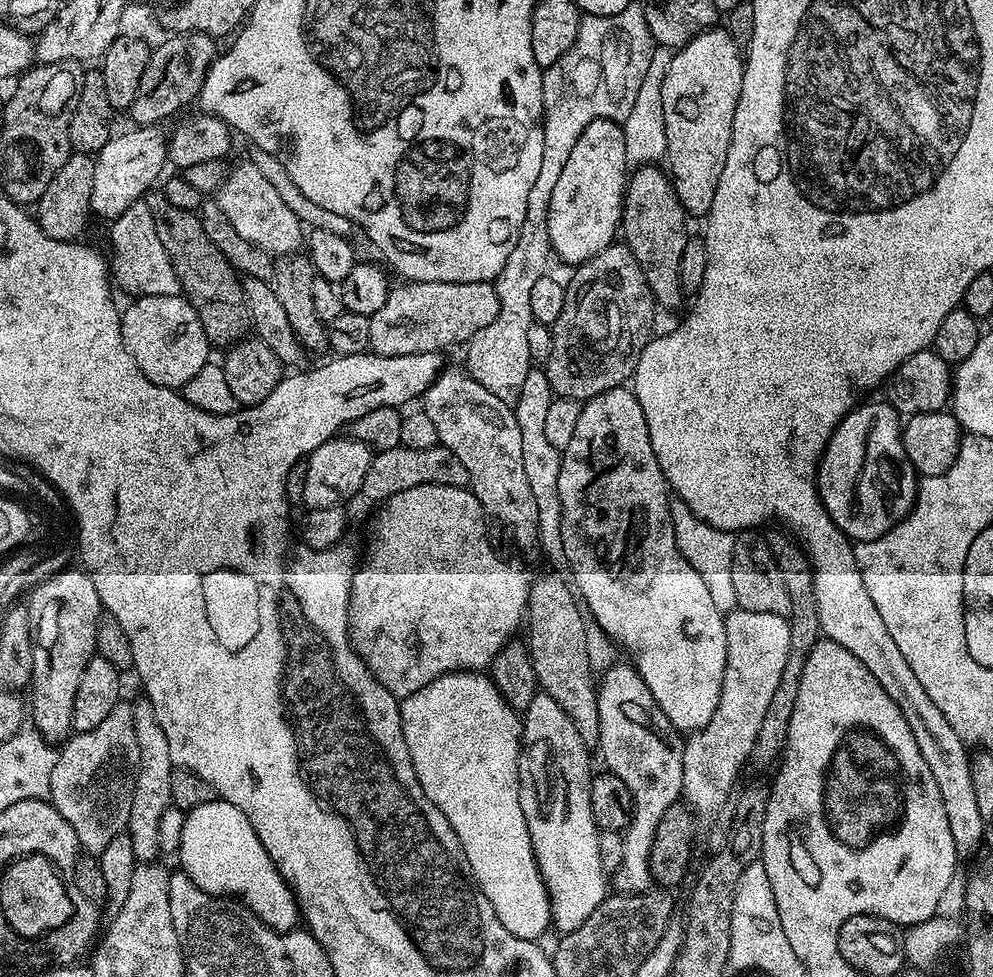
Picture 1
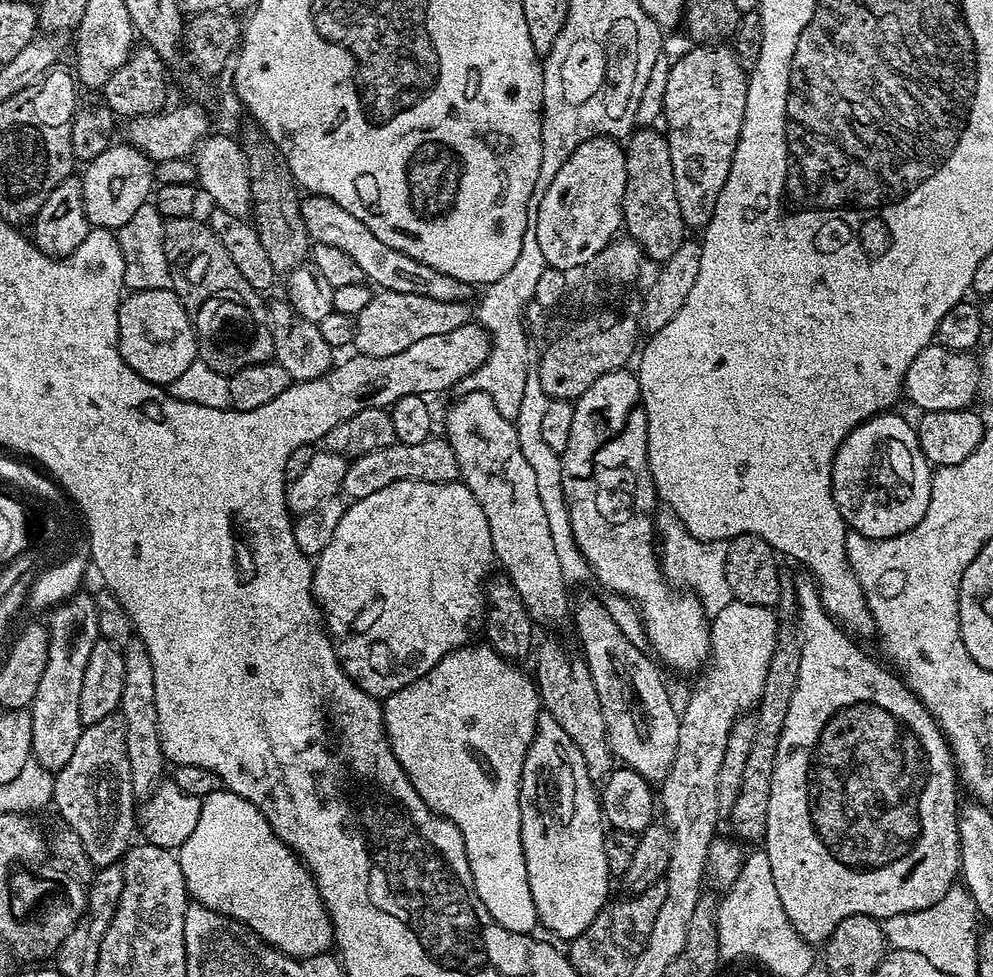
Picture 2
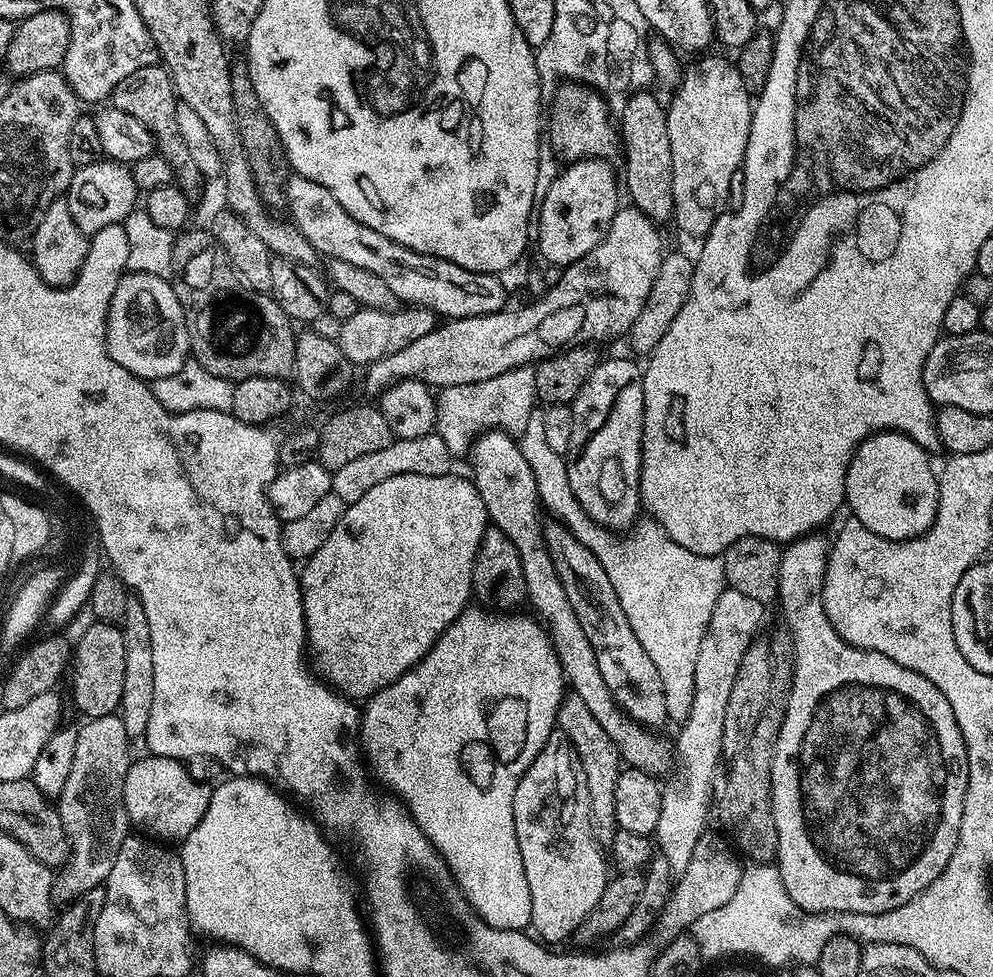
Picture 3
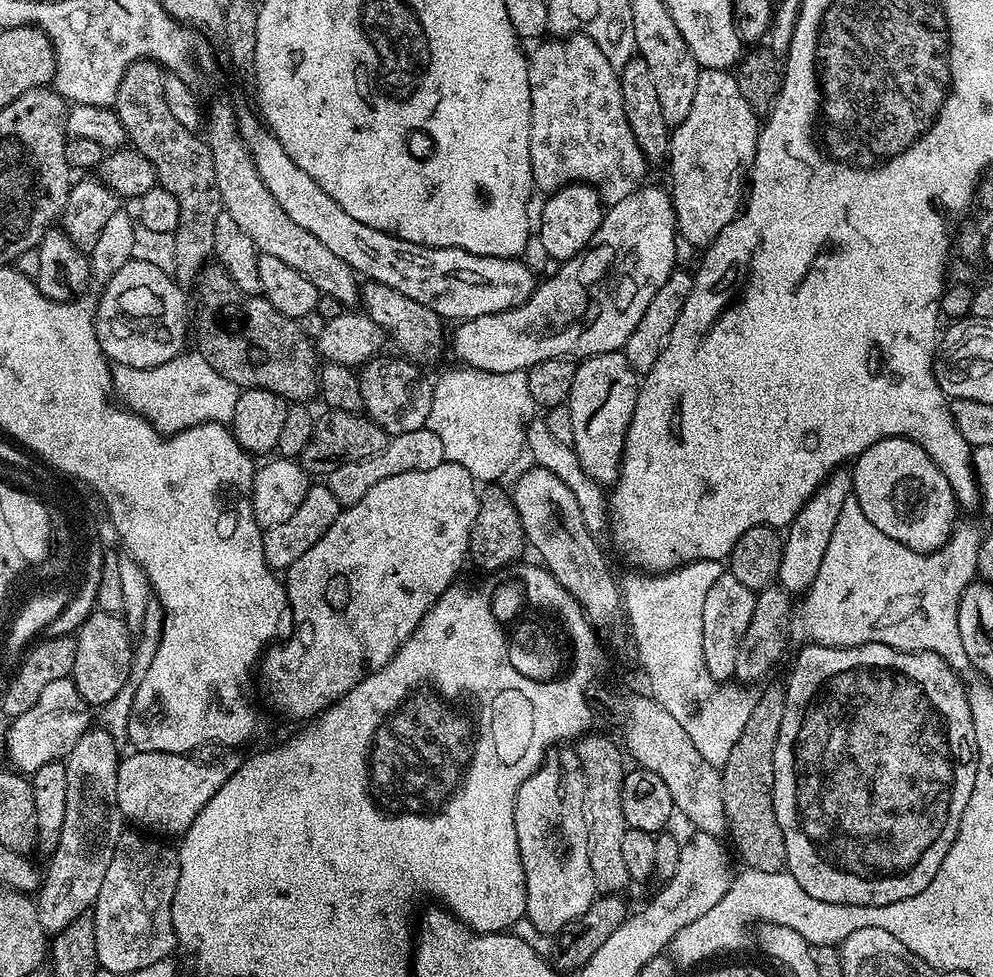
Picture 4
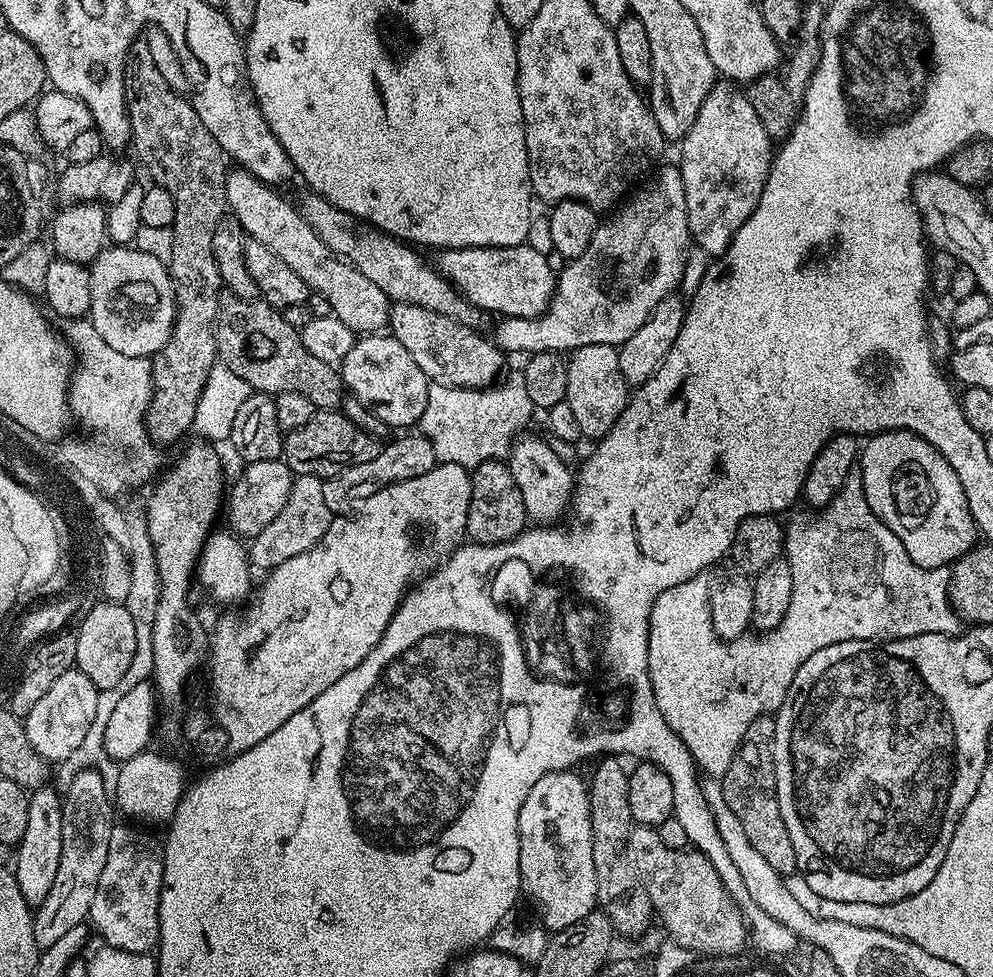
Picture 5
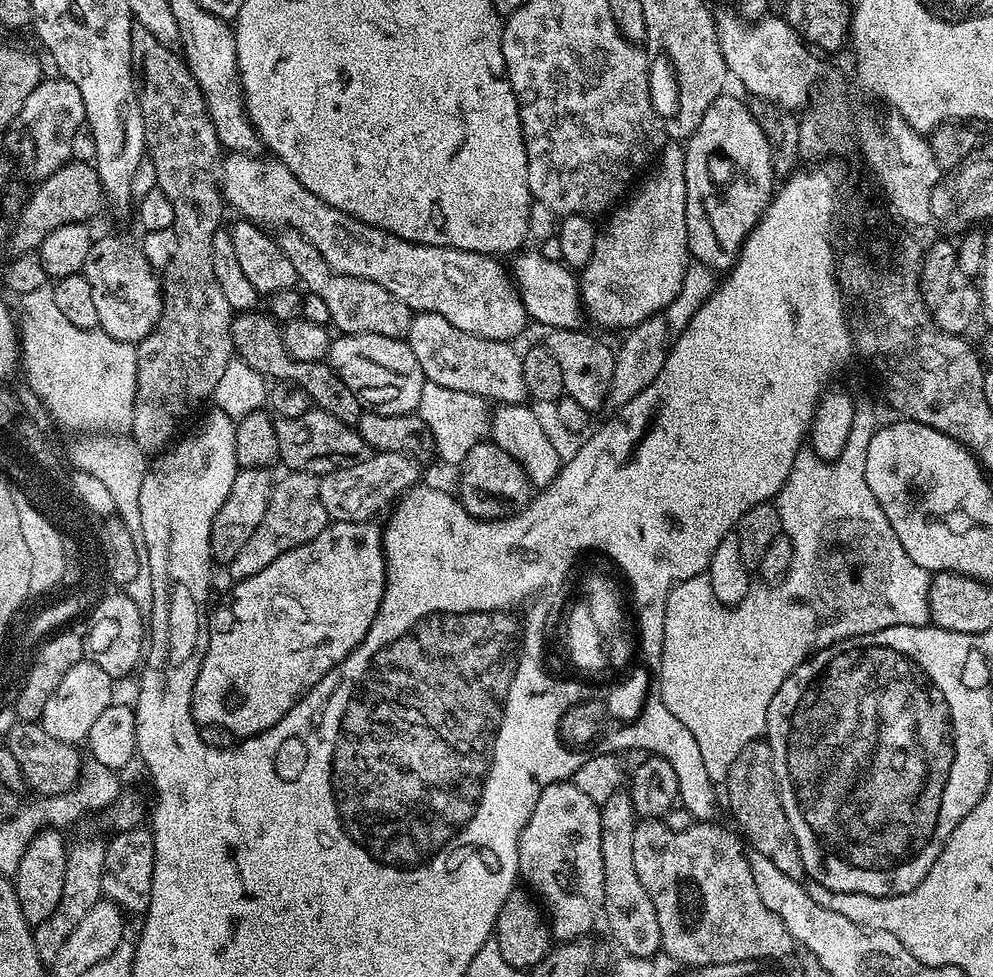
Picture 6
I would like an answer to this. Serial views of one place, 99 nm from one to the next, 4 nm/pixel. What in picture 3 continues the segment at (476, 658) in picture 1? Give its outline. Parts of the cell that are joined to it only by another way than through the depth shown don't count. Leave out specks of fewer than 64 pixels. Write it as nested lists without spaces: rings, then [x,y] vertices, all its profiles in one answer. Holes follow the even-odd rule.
[[[398,474],[394,478],[386,478],[386,482],[378,482],[378,486],[362,494],[358,502],[345,507],[342,518],[338,518],[338,526],[330,530],[330,538],[326,538],[326,542],[318,546],[318,550],[310,559],[303,561],[302,571],[299,573],[300,593],[304,607],[304,625],[308,635],[306,648],[310,653],[311,663],[325,684],[335,688],[341,696],[347,696],[353,702],[367,701],[369,696],[382,691],[398,678],[402,678],[402,674],[409,672],[434,646],[438,637],[461,616],[465,608],[469,607],[473,599],[472,571],[476,565],[476,555],[480,549],[484,531],[489,528],[490,521],[476,485],[471,479],[464,477],[463,480],[462,477],[456,475]]]

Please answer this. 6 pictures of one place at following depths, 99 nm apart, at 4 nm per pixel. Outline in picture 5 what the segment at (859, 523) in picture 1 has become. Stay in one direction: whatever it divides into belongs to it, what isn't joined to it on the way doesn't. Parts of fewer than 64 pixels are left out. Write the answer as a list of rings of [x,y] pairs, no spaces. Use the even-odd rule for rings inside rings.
[[[877,432],[863,445],[858,457],[858,475],[866,502],[875,516],[896,535],[898,542],[910,554],[910,558],[923,568],[943,568],[960,556],[965,556],[977,543],[976,523],[966,502],[962,482],[950,467],[950,462],[913,432]]]

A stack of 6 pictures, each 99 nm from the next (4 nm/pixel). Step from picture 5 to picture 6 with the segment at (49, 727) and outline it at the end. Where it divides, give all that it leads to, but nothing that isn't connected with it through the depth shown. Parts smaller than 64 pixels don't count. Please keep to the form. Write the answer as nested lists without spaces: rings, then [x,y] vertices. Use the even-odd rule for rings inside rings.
[[[90,658],[70,666],[66,678],[58,682],[58,690],[50,694],[50,702],[46,702],[46,710],[39,718],[39,723],[44,725],[46,734],[67,744],[79,745],[87,741],[90,726],[94,726],[98,714],[102,714],[102,710],[106,710],[106,706],[114,702],[112,684],[114,684],[114,677],[106,674],[106,670],[102,670],[102,666],[98,666]]]

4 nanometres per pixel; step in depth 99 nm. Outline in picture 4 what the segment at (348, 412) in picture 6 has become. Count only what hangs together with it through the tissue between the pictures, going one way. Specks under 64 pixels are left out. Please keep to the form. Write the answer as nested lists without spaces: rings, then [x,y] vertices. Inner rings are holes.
[[[219,266],[205,267],[198,277],[200,284],[200,317],[196,320],[195,347],[206,362],[212,364],[214,370],[222,377],[229,379],[241,390],[246,388],[261,388],[278,394],[289,402],[308,402],[316,400],[322,387],[322,372],[316,368],[318,352],[314,340],[302,334],[297,321],[286,314],[274,310],[263,295],[248,296],[234,286],[234,282]]]

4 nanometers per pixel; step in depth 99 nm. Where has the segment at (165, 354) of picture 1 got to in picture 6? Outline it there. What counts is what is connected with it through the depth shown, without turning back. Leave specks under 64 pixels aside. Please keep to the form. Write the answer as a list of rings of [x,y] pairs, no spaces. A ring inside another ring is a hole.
[[[116,236],[93,239],[82,274],[90,282],[100,330],[132,345],[152,333],[162,310],[162,280],[157,269],[148,265],[139,247],[131,248]]]

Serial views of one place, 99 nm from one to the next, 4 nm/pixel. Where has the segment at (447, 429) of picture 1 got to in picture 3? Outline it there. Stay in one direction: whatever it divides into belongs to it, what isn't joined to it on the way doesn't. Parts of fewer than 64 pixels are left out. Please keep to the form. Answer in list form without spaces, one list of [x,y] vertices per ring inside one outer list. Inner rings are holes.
[[[503,431],[481,432],[472,442],[471,458],[470,479],[486,506],[491,527],[502,530],[502,534],[506,534],[506,538],[514,542],[518,558],[522,558],[524,595],[527,603],[532,603],[531,611],[544,625],[548,638],[552,641],[552,649],[556,651],[571,691],[582,698],[582,702],[586,702],[590,714],[594,714],[594,718],[598,718],[602,725],[602,730],[610,734],[614,746],[618,746],[621,761],[627,767],[649,772],[657,778],[667,777],[674,764],[673,745],[669,741],[667,744],[662,737],[656,736],[660,734],[645,728],[643,724],[637,724],[625,712],[621,712],[616,707],[616,699],[608,693],[606,682],[602,682],[602,674],[598,674],[594,650],[586,639],[586,633],[582,631],[578,614],[574,614],[574,606],[570,606],[570,598],[566,598],[566,590],[562,590],[562,578],[558,578],[558,570],[554,570],[552,555],[544,540],[545,521],[540,520],[540,495],[530,462],[522,458],[519,443]]]

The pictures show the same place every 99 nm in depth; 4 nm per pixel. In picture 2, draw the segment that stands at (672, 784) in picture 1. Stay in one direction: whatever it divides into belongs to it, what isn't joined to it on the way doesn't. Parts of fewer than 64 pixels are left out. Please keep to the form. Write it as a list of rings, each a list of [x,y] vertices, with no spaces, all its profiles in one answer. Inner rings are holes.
[[[584,596],[574,604],[576,632],[580,635],[580,648],[584,661],[588,663],[590,678],[594,678],[594,690],[598,690],[598,702],[602,702],[602,718],[606,718],[606,734],[612,747],[612,755],[623,767],[633,768],[644,780],[663,782],[672,768],[678,750],[678,726],[680,717],[678,708],[672,705],[668,697],[668,688],[656,669],[657,661],[641,645],[630,642],[626,634],[610,618],[607,603]]]

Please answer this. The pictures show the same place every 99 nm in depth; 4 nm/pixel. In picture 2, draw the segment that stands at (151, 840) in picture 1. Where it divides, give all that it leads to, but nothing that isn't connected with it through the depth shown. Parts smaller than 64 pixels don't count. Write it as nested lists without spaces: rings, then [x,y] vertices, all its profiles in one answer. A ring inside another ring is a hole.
[[[133,638],[129,644],[123,645],[122,651],[126,682],[122,686],[118,715],[124,719],[126,726],[126,750],[130,758],[132,795],[137,801],[144,802],[165,779],[166,767],[162,738],[158,730],[158,706],[154,706],[154,666],[150,663],[150,656],[146,654],[146,646],[139,638]]]

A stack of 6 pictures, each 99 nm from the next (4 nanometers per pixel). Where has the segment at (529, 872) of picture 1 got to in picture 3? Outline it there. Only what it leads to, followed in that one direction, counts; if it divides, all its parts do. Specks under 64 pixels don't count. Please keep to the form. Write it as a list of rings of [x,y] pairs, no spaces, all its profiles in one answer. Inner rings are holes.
[[[484,606],[465,608],[461,616],[438,637],[434,646],[409,672],[402,674],[402,678],[398,678],[382,691],[368,697],[362,708],[358,740],[362,745],[363,755],[370,758],[370,768],[374,776],[393,788],[391,791],[399,797],[404,807],[416,819],[417,826],[426,834],[429,842],[438,849],[440,857],[448,863],[456,885],[468,899],[468,907],[490,926],[519,932],[531,925],[532,915],[530,914],[530,886],[526,886],[526,874],[522,870],[522,854],[518,850],[518,838],[514,834],[512,825],[514,790],[522,774],[526,774],[530,762],[534,762],[534,758],[542,751],[544,743],[549,736],[553,735],[557,727],[556,711],[559,710],[565,698],[566,681],[544,625],[535,615],[516,615],[520,614],[497,614]]]

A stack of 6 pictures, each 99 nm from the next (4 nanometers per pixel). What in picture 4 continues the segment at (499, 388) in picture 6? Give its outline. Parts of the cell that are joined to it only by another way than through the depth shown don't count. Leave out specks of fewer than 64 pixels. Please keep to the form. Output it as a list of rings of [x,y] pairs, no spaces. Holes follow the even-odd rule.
[[[368,282],[362,288],[363,304],[366,315],[390,337],[391,343],[393,340],[401,348],[399,351],[407,359],[413,362],[436,360],[446,352],[445,321],[441,320],[438,314],[434,314],[434,310],[422,306],[422,302],[414,302],[414,298],[406,298],[398,290],[385,284]]]

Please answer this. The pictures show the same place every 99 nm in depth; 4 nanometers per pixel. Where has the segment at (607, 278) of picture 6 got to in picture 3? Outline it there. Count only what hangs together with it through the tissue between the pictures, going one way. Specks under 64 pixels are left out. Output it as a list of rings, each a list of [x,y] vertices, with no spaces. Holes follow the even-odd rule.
[[[622,206],[614,214],[610,230],[602,242],[598,242],[590,254],[578,258],[578,262],[567,265],[558,284],[549,287],[546,295],[525,303],[525,308],[509,307],[494,314],[441,323],[430,334],[418,338],[418,342],[410,342],[410,346],[402,346],[402,350],[367,365],[369,390],[373,394],[382,393],[398,380],[421,380],[436,390],[486,382],[486,378],[498,378],[498,374],[506,374],[512,368],[523,368],[546,360],[572,345],[596,346],[599,340],[616,340],[619,336],[621,339],[630,326],[634,326],[634,318],[638,318],[642,306],[646,306],[650,286],[654,286],[658,266],[666,254],[666,247],[660,241],[660,232],[656,228],[659,228],[657,221],[639,212],[635,206]]]

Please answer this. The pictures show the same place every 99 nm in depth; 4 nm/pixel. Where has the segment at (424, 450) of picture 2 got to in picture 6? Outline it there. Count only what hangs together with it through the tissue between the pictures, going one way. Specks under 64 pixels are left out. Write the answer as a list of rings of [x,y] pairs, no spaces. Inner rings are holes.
[[[377,452],[370,454],[366,462],[351,464],[345,468],[334,468],[319,477],[322,506],[326,506],[329,521],[371,521],[375,512],[400,499],[410,488],[417,487],[420,468],[416,460],[406,453]]]

